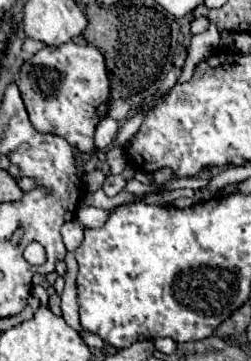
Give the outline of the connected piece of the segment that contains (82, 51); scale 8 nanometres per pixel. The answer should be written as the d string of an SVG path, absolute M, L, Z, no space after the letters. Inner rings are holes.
M69 41L59 47L43 47L23 63L17 85L39 133L59 135L81 153L95 151L95 127L107 115L111 93L105 57L95 45Z

